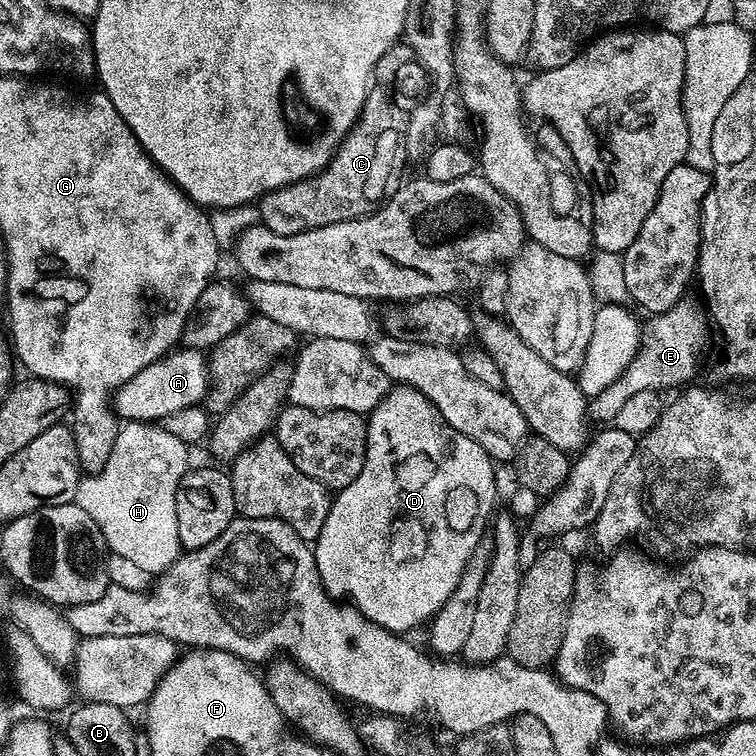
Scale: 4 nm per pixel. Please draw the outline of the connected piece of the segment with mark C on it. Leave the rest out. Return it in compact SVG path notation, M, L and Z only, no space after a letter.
M380 82L373 83L360 119L340 143L332 161L322 172L310 178L287 184L284 188L259 197L259 223L274 230L274 234L289 236L314 230L318 226L359 220L361 216L376 211L381 201L389 195L390 189L405 179L404 132L414 104L407 92L404 84L398 85L395 92Z

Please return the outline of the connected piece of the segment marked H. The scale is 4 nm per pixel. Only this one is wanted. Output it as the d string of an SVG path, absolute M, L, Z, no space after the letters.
M134 420L125 423L114 442L114 450L110 453L105 468L98 473L85 475L76 487L75 504L82 506L94 522L98 522L98 530L102 530L102 538L108 544L108 551L114 555L122 555L133 561L140 569L153 574L162 574L182 555L178 538L178 518L176 517L176 495L185 472L189 471L189 445L182 443L174 434L170 434L159 423Z

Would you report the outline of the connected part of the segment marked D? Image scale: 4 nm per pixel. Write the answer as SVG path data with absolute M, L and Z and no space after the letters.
M396 386L393 387L387 394L386 398L382 403L376 407L367 417L366 423L368 425L368 445L366 446L366 454L364 455L364 465L362 470L358 474L358 478L354 478L354 482L350 482L350 486L339 489L335 493L332 505L330 506L330 514L326 514L326 526L322 526L322 534L316 541L314 541L314 551L316 554L316 565L318 566L318 574L320 575L320 581L324 584L324 591L328 593L329 596L335 598L340 602L347 602L353 609L356 609L368 620L370 624L376 624L380 628L384 628L388 632L393 632L395 634L412 634L419 624L427 625L431 621L432 617L439 612L442 605L447 602L452 594L454 594L454 588L458 586L460 579L462 578L462 572L466 570L466 566L470 562L470 558L474 554L474 550L480 543L485 539L486 529L489 527L490 521L493 519L494 511L492 512L492 507L496 504L496 472L492 467L494 467L494 461L488 456L486 450L477 444L466 434L458 433L449 426L443 418L440 416L439 411L423 396L418 390L409 387Z

